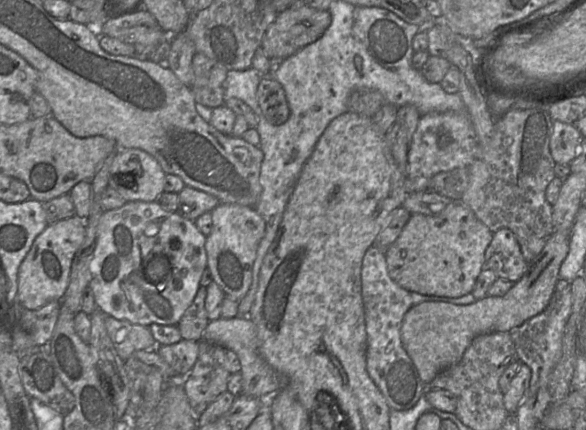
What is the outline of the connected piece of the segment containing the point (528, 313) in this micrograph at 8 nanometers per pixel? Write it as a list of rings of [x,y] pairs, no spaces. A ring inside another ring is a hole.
[[[554,231],[541,252],[528,263],[523,277],[503,296],[486,296],[469,305],[422,302],[404,315],[400,328],[403,348],[424,385],[441,371],[458,363],[475,337],[490,332],[511,332],[541,313],[549,304],[559,280],[559,269],[568,254],[570,231]]]

